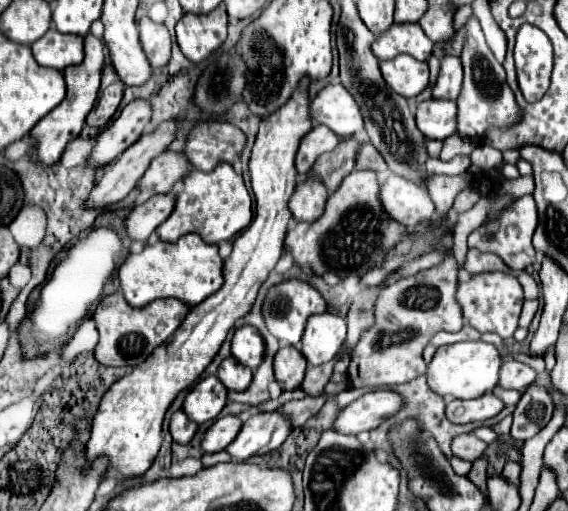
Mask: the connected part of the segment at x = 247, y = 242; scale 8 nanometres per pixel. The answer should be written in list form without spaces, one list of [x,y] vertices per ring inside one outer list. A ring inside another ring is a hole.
[[[302,81],[302,85],[294,91],[294,97],[290,97],[290,101],[278,109],[278,113],[272,113],[260,121],[260,131],[256,135],[248,163],[252,191],[256,197],[256,215],[254,221],[234,241],[234,249],[224,261],[224,285],[214,295],[206,297],[202,303],[190,309],[184,323],[170,341],[160,345],[144,363],[134,367],[132,373],[118,379],[106,391],[92,419],[92,437],[86,445],[84,471],[88,471],[96,459],[104,457],[108,461],[104,479],[112,477],[122,483],[126,479],[144,475],[152,467],[160,451],[162,421],[170,403],[182,389],[190,387],[202,375],[234,323],[250,313],[260,285],[268,279],[268,273],[282,255],[286,227],[292,219],[288,201],[296,189],[294,157],[300,139],[310,129],[308,81]]]

